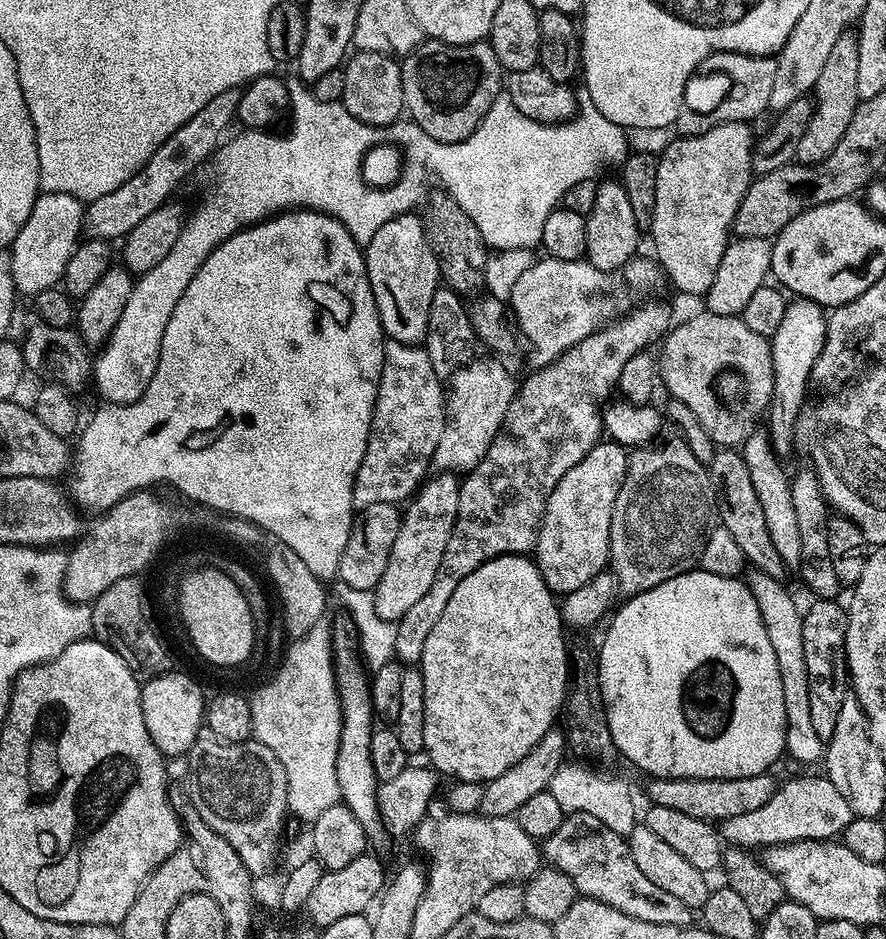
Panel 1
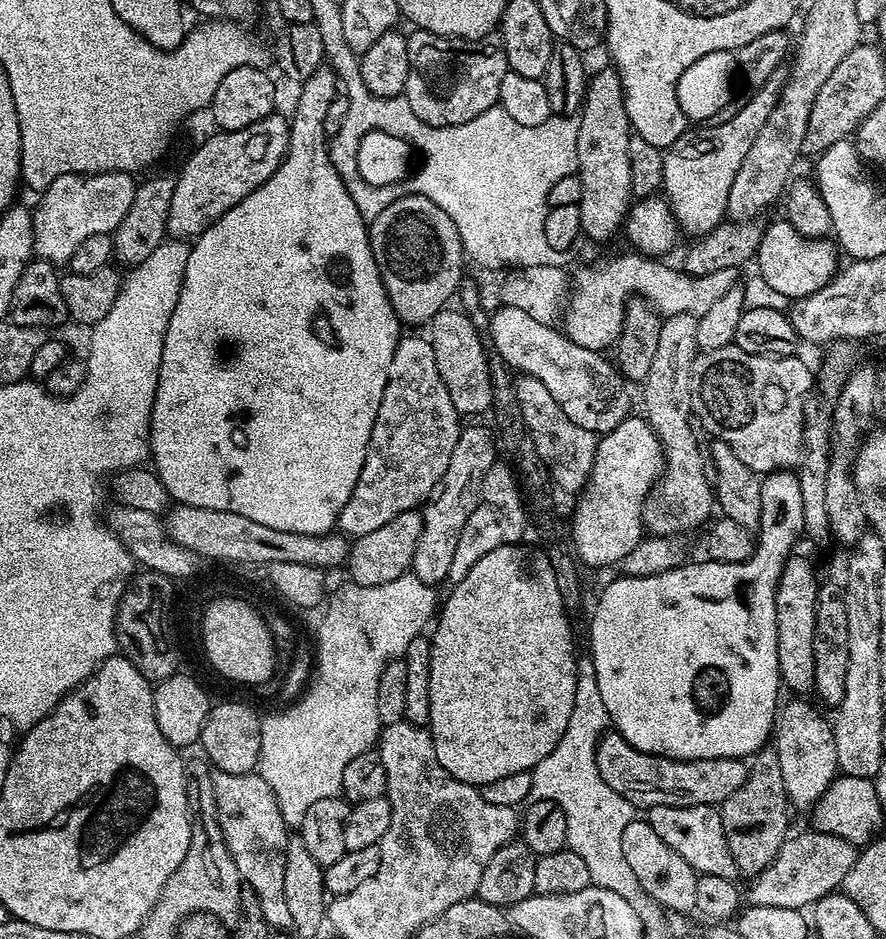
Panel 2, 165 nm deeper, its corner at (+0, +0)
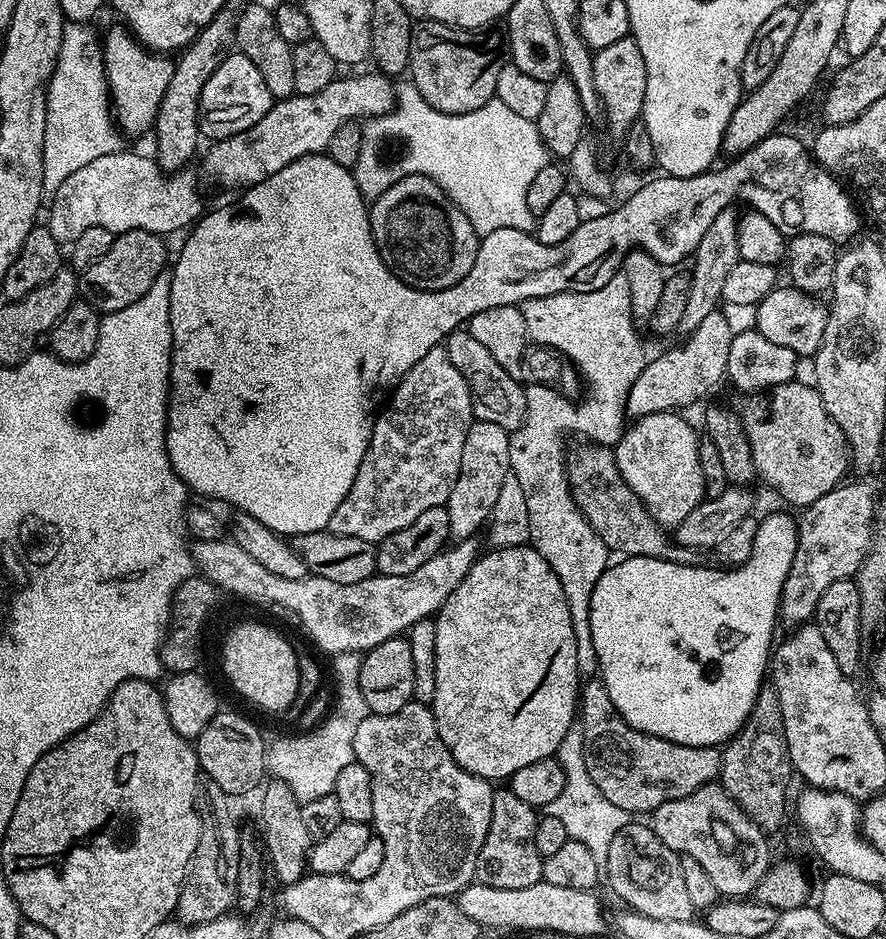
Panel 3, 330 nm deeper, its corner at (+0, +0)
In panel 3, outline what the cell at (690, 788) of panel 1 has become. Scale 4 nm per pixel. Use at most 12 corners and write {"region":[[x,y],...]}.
{"region":[[603,679],[581,687],[594,786],[651,814],[719,777],[719,747],[634,730]]}

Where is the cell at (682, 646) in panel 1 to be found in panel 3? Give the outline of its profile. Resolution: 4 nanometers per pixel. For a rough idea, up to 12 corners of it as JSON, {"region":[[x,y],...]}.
{"region":[[791,511],[750,558],[617,559],[590,598],[634,730],[714,748],[766,684]]}

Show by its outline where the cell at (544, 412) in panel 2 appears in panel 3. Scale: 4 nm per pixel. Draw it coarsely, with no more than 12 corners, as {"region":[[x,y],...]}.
{"region":[[611,447],[566,456],[573,500],[609,553],[694,564],[630,490]]}

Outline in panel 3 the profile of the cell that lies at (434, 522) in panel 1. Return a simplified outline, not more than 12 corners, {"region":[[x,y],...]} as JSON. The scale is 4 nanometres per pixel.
{"region":[[467,431],[445,504],[453,539],[477,535],[511,471],[510,434]]}

